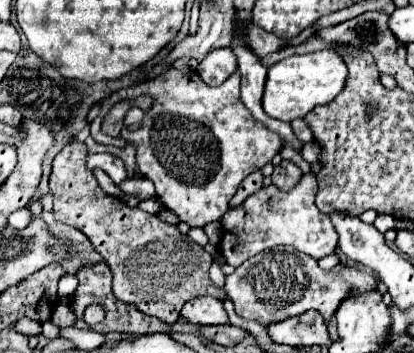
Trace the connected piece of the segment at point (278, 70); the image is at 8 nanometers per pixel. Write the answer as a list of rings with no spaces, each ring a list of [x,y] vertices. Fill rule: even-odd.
[[[334,49],[286,57],[268,69],[264,95],[262,95],[262,109],[266,111],[268,117],[290,123],[292,119],[304,117],[314,107],[330,103],[342,91],[342,85],[346,83],[346,75],[348,69],[342,57]]]

